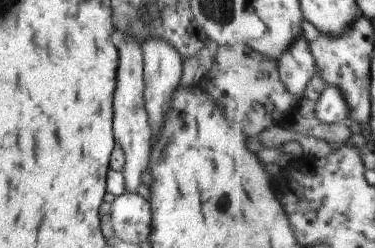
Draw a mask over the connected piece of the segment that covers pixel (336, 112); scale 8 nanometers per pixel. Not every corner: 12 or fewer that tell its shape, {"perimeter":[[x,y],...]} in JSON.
{"perimeter":[[338,85],[325,87],[315,103],[316,118],[348,123],[354,112]]}

